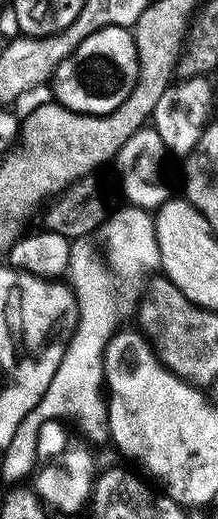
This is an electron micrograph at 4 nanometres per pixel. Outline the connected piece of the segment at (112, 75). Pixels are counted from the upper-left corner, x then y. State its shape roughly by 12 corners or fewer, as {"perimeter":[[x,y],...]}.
{"perimeter":[[110,25],[57,66],[69,110],[104,116],[138,73],[132,29]]}

